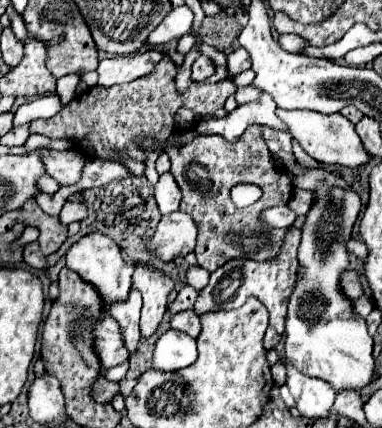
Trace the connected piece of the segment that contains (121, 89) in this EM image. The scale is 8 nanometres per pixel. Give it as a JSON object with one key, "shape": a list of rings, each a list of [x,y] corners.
{"shape":[[[171,57],[159,61],[153,73],[139,77],[137,81],[111,85],[111,87],[93,87],[83,95],[75,97],[67,107],[63,107],[51,119],[35,119],[31,123],[31,133],[47,135],[51,139],[71,139],[83,149],[85,157],[103,157],[113,159],[113,151],[127,151],[137,161],[143,161],[145,155],[135,147],[135,137],[139,135],[157,135],[159,141],[165,141],[173,133],[173,117],[179,107],[189,107],[201,115],[221,113],[227,97],[237,91],[233,81],[221,81],[213,85],[193,83],[187,93],[179,95],[175,89],[177,67]]]}

